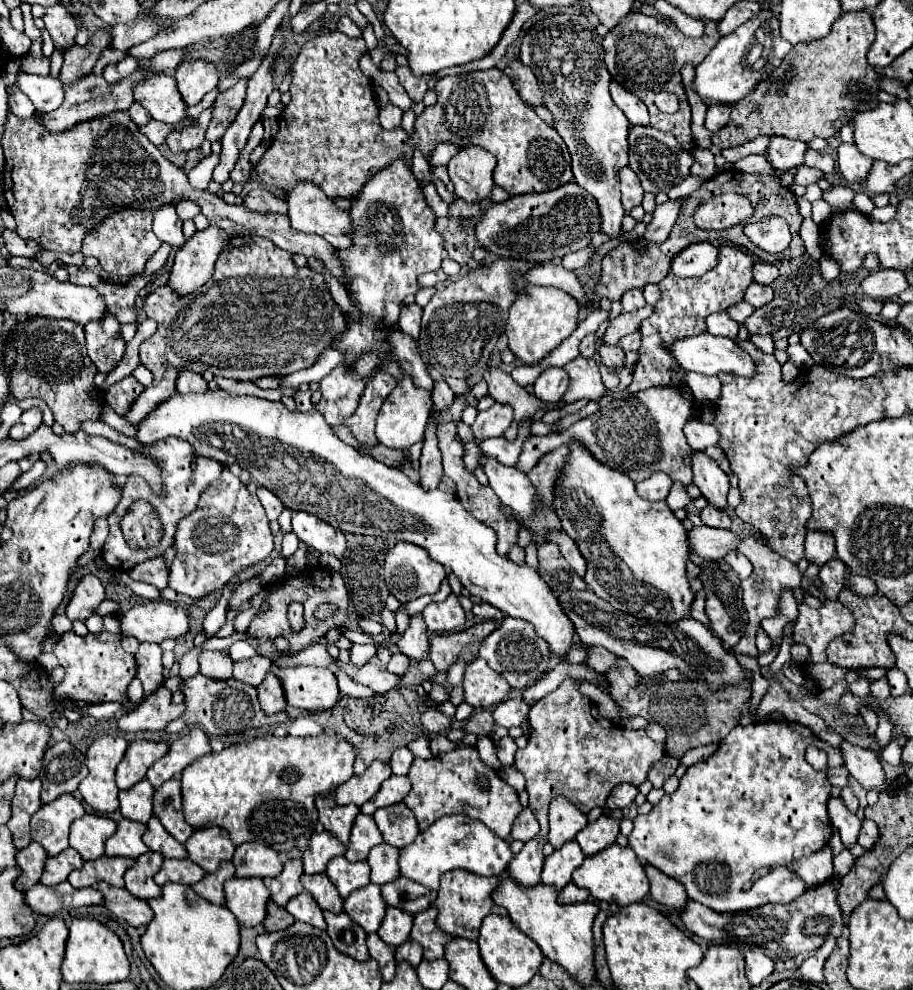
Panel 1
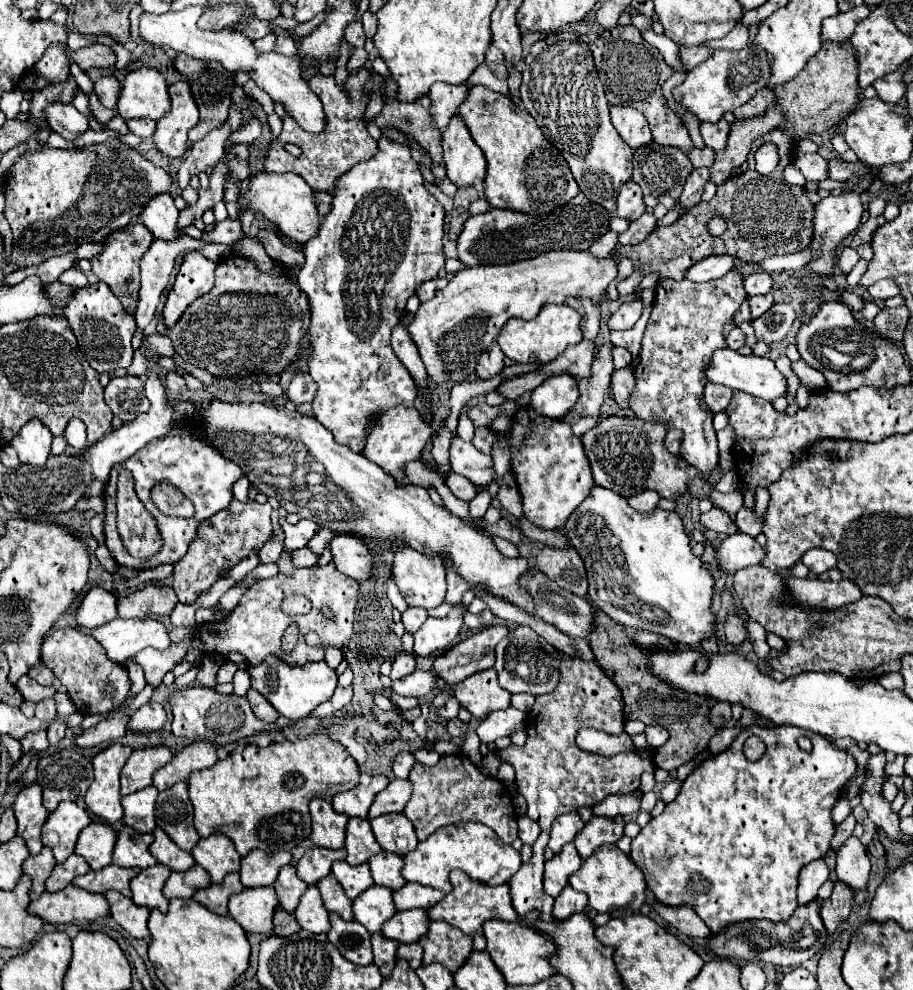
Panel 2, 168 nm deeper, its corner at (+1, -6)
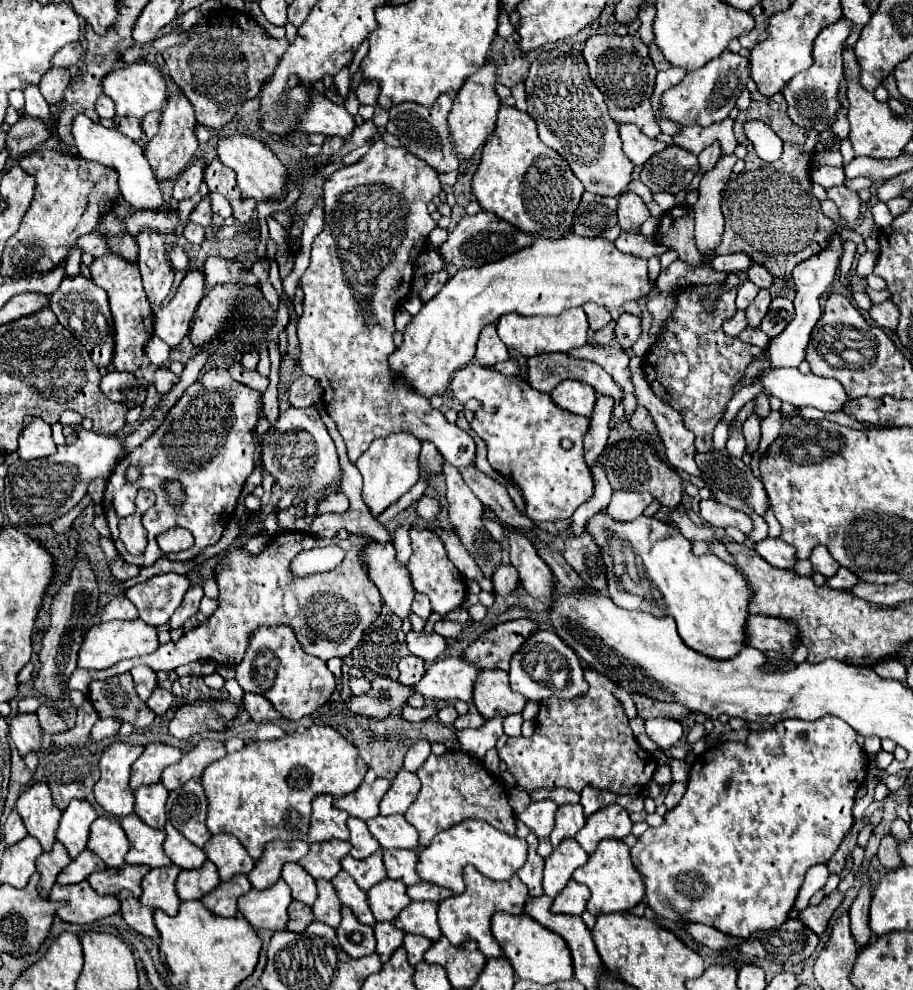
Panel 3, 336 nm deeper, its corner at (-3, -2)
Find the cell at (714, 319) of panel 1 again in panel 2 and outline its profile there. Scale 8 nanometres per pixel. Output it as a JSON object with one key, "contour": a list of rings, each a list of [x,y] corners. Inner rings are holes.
{"contour":[[[738,326],[726,336],[726,346],[732,348],[732,350],[738,350],[738,348],[744,346],[744,334],[742,334],[742,330]]]}

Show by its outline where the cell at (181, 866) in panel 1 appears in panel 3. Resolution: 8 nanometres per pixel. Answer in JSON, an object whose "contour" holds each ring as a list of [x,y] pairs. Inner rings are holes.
{"contour":[[[204,862],[198,870],[182,870],[176,882],[176,890],[182,902],[186,900],[200,900],[206,892],[212,892],[220,884],[218,870],[214,862]]]}

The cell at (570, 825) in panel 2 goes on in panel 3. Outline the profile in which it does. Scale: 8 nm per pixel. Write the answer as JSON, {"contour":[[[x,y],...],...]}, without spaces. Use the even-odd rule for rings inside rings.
{"contour":[[[564,804],[556,812],[556,824],[550,834],[550,842],[556,848],[564,838],[574,838],[576,832],[584,826],[586,818],[582,812],[582,804]]]}

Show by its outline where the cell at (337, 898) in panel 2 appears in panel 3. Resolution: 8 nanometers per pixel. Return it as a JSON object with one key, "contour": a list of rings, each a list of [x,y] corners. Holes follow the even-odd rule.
{"contour":[[[340,870],[336,874],[332,884],[334,884],[342,904],[348,906],[362,924],[368,924],[368,926],[376,924],[376,920],[374,920],[374,916],[370,912],[370,906],[368,906],[368,892],[358,888],[358,884],[344,870]]]}

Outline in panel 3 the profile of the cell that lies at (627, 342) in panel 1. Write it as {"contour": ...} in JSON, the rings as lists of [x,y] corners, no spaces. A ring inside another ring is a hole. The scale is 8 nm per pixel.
{"contour":[[[586,344],[578,350],[574,350],[576,358],[586,358],[590,362],[600,364],[624,390],[624,420],[630,422],[630,416],[634,414],[636,408],[636,398],[634,398],[634,386],[630,382],[630,370],[628,370],[628,354],[618,348],[618,346],[598,346],[598,344]]]}

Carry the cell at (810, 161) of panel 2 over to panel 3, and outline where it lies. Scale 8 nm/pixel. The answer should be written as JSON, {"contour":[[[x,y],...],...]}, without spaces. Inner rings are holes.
{"contour":[[[816,166],[816,168],[812,168],[810,178],[812,178],[812,182],[820,184],[824,190],[830,190],[834,186],[842,186],[846,180],[844,170],[834,168],[834,166]]]}

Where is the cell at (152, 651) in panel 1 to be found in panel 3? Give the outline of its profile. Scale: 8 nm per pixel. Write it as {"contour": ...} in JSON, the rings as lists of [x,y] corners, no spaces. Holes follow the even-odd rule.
{"contour":[[[280,532],[270,538],[260,554],[248,554],[242,546],[232,548],[220,558],[218,566],[214,568],[214,578],[220,590],[220,604],[218,610],[202,626],[190,630],[188,634],[182,634],[178,642],[168,642],[148,656],[122,660],[108,670],[94,672],[76,668],[70,676],[70,690],[80,690],[86,694],[92,680],[106,680],[110,676],[130,672],[138,664],[146,664],[154,672],[170,672],[180,664],[190,664],[196,660],[214,660],[218,664],[236,666],[238,662],[242,662],[242,656],[248,648],[248,636],[264,624],[292,626],[304,652],[318,656],[320,660],[330,660],[334,656],[344,658],[356,648],[364,632],[378,620],[382,610],[382,596],[376,584],[372,584],[366,572],[366,564],[360,558],[368,542],[372,542],[372,538],[360,534],[350,534],[346,540],[340,540],[316,538],[304,532]],[[330,544],[344,546],[346,556],[338,568],[330,572],[316,572],[304,578],[298,578],[290,572],[290,564],[296,554],[310,546],[322,548]]]}

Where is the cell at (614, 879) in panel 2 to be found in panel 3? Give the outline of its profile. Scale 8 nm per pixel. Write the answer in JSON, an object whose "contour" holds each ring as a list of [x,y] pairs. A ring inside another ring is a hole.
{"contour":[[[616,838],[602,840],[594,850],[594,854],[588,858],[588,862],[582,868],[578,868],[578,872],[574,872],[572,878],[578,884],[590,888],[590,900],[586,904],[586,910],[594,916],[610,912],[626,912],[644,898],[644,884],[630,860],[630,848]]]}

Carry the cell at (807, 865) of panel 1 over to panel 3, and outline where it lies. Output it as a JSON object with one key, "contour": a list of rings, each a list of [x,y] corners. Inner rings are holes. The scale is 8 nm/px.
{"contour":[[[824,864],[812,866],[812,868],[806,872],[806,878],[804,878],[804,884],[802,884],[802,888],[800,888],[800,894],[798,894],[798,898],[796,898],[794,908],[796,908],[796,910],[806,908],[806,906],[808,906],[808,900],[810,900],[820,888],[824,888],[828,876],[830,876],[830,872],[828,872],[828,868],[826,868]]]}

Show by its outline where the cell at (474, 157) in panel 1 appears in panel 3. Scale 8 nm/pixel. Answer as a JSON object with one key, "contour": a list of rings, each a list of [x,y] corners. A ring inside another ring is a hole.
{"contour":[[[486,60],[486,64],[482,68],[478,68],[478,72],[474,72],[466,78],[466,82],[462,84],[462,88],[458,90],[458,94],[454,98],[448,124],[450,124],[454,150],[462,158],[472,158],[472,154],[480,146],[484,146],[486,140],[492,136],[492,130],[496,126],[498,108],[500,108],[500,96],[496,94],[496,84],[498,84],[496,64],[492,60]]]}

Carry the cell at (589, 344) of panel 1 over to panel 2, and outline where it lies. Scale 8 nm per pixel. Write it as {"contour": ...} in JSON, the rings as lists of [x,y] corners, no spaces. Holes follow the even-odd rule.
{"contour":[[[566,298],[566,306],[582,314],[582,336],[586,340],[596,340],[600,330],[600,308],[590,298]]]}

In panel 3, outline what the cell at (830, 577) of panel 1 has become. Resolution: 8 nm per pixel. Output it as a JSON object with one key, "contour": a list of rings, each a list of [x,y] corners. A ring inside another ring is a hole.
{"contour":[[[840,568],[836,576],[828,578],[828,586],[838,588],[838,590],[850,590],[854,584],[858,584],[858,576],[854,576],[848,568]]]}

